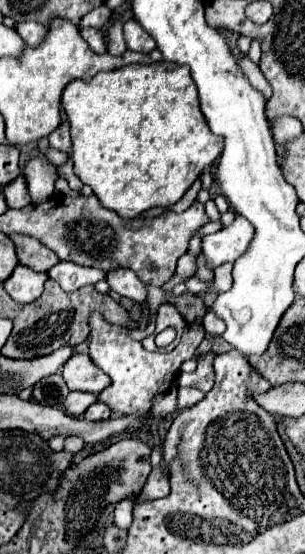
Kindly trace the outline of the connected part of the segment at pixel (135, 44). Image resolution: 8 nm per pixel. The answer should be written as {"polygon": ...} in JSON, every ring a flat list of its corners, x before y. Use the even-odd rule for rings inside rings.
{"polygon":[[135,19,125,22,123,31,128,49,141,51,141,53,147,53,147,51,153,51,155,49,155,40]]}

